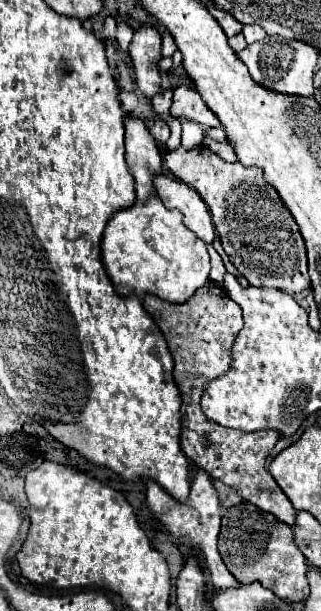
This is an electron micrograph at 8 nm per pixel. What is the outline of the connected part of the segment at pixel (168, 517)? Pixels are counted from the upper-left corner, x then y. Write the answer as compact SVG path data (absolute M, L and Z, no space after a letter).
M198 468L190 470L190 498L186 502L178 502L176 498L172 498L166 490L162 490L154 480L146 482L146 502L150 506L150 510L154 512L154 516L184 544L192 546L194 550L202 550L202 556L206 560L206 568L212 576L212 584L218 590L228 590L238 586L238 580L228 572L228 568L224 566L216 542L218 542L218 532L220 532L220 500L218 500L218 492L212 484L212 478Z

